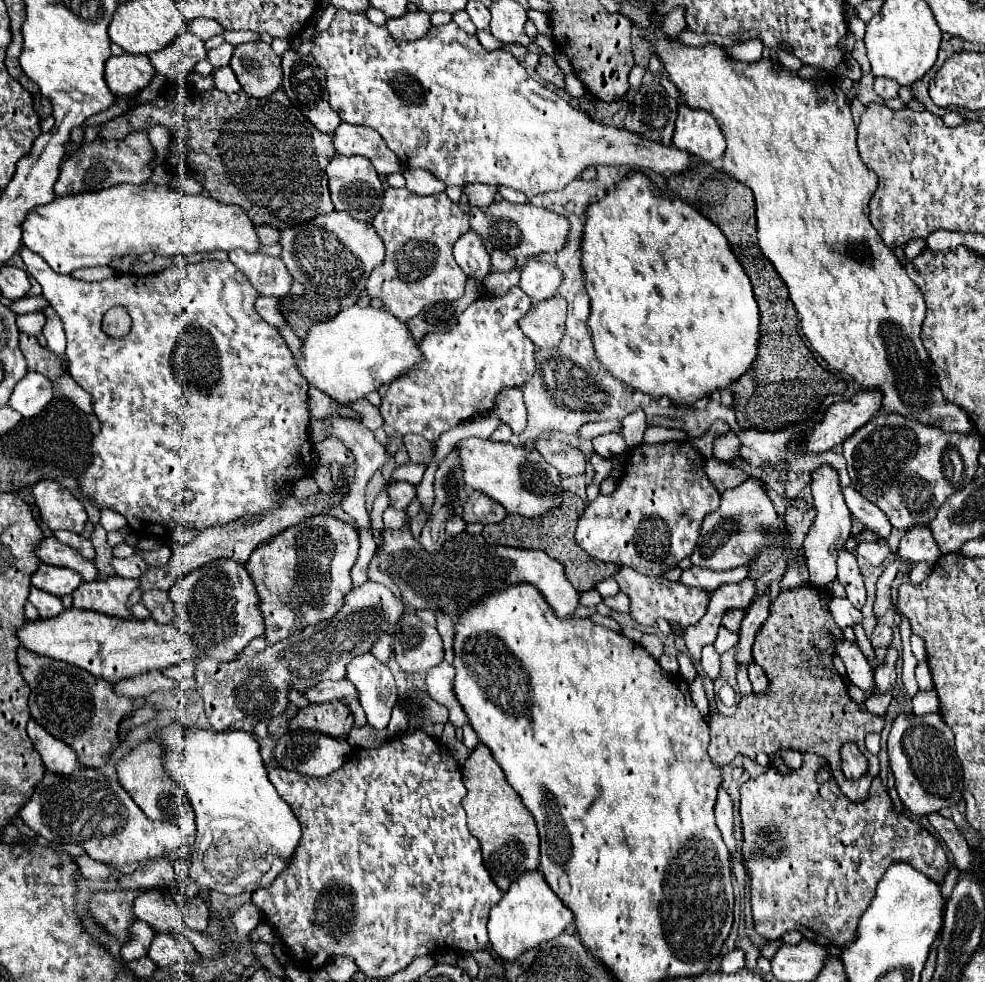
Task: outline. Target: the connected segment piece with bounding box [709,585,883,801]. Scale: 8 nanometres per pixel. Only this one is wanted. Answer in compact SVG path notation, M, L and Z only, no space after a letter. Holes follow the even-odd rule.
M811 585L779 593L777 601L771 605L771 617L767 617L753 643L753 661L763 667L770 685L765 693L743 695L733 717L711 717L709 757L715 765L723 767L731 763L735 755L755 759L759 751L767 755L773 755L777 749L815 753L831 763L839 789L851 797L851 801L863 801L873 777L879 775L879 759L865 749L863 739L867 733L881 733L883 717L855 705L841 675L833 671L831 655L835 651L831 635L843 637L843 633L833 623L819 595L819 589ZM847 741L857 743L859 751L869 761L869 769L861 779L847 779L843 775L841 747Z

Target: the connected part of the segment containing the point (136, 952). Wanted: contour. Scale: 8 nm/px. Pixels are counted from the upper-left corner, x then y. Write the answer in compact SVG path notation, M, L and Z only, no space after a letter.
M140 920L132 921L129 930L130 939L121 946L119 952L124 961L132 961L146 956L156 934L150 925Z

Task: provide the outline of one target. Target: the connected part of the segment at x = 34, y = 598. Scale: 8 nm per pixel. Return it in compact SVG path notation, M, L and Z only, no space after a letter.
M31 587L29 601L37 607L37 611L39 611L41 617L57 617L59 613L65 611L65 607L63 607L63 603L61 603L59 597L55 597L51 593L45 593L41 589L35 589L35 587Z

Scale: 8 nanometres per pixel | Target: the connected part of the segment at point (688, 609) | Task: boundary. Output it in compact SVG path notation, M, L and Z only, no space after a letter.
M621 567L613 579L619 583L619 591L623 591L631 599L631 617L639 627L657 627L657 619L667 619L669 623L677 623L681 629L697 625L707 609L709 595L703 589L687 587L683 583L671 583L665 577L647 577L631 567Z

